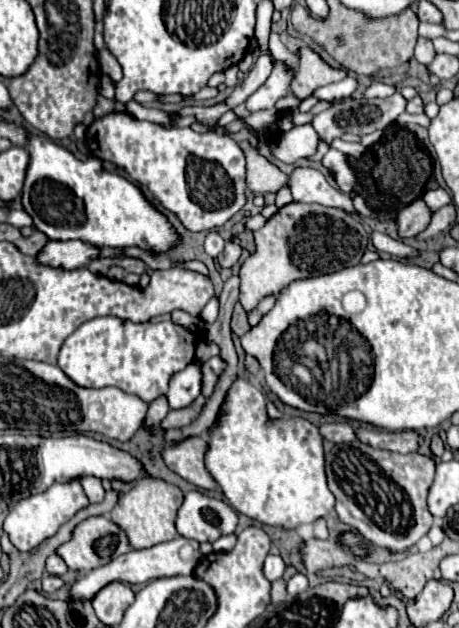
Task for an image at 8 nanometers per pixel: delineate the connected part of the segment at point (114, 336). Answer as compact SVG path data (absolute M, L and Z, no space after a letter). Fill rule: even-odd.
M95 317L65 339L57 365L79 387L117 387L151 403L167 393L175 373L195 361L199 341L199 333L173 321L133 323L119 317Z

